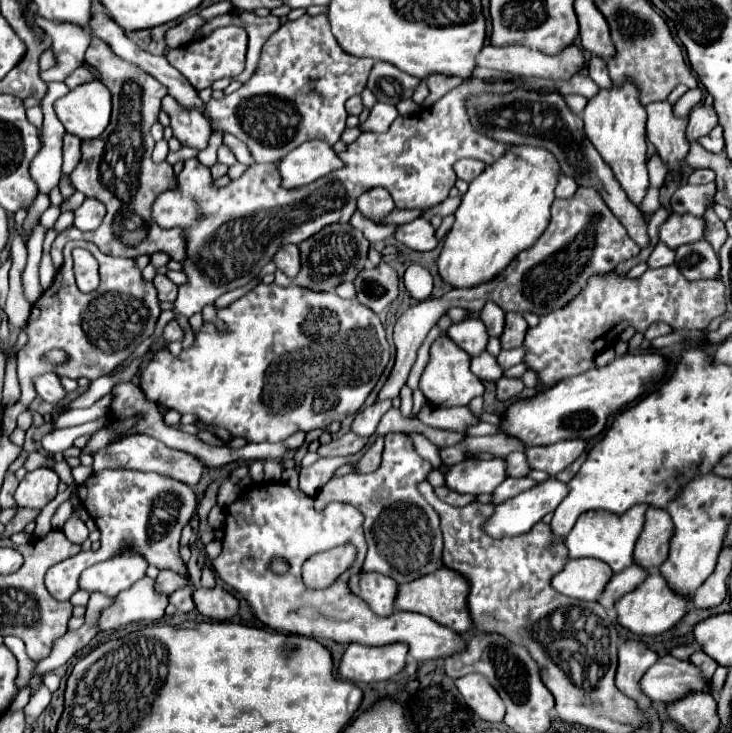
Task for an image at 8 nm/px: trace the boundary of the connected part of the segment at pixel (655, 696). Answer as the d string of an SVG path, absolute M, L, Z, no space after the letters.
M673 655L661 657L641 679L643 693L655 703L675 703L693 691L709 693L711 683L699 673L699 669L687 661Z

